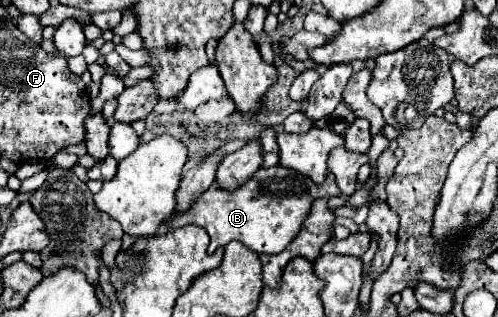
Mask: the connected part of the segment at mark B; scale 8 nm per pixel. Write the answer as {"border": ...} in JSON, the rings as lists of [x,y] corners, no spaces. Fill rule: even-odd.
{"border":[[[274,165],[270,169],[260,167],[252,175],[252,179],[248,179],[236,191],[224,191],[212,185],[186,213],[172,215],[168,219],[168,225],[172,229],[190,223],[204,227],[210,235],[208,251],[216,251],[230,241],[240,241],[256,253],[280,253],[300,231],[300,225],[310,211],[310,203],[320,197],[336,195],[340,195],[340,189],[332,173],[326,175],[322,185],[316,185],[312,179],[280,165]]]}

